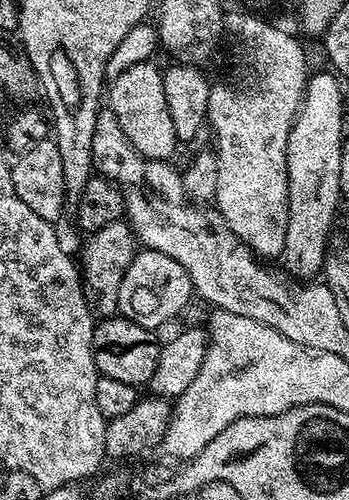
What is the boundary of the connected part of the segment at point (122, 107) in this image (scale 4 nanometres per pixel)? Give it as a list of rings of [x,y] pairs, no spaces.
[[[150,60],[143,61],[117,75],[109,85],[109,108],[115,113],[121,130],[129,137],[135,150],[144,159],[162,161],[170,158],[170,153],[177,146],[177,138],[173,131],[173,118],[169,115],[169,103],[165,99],[163,69],[153,64]]]

